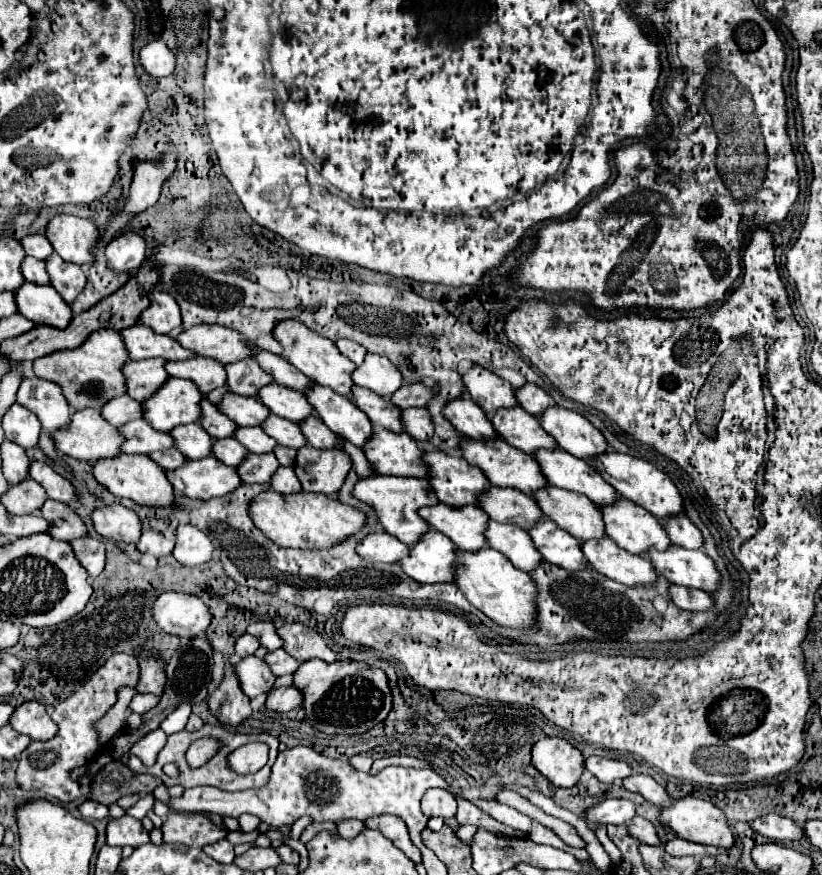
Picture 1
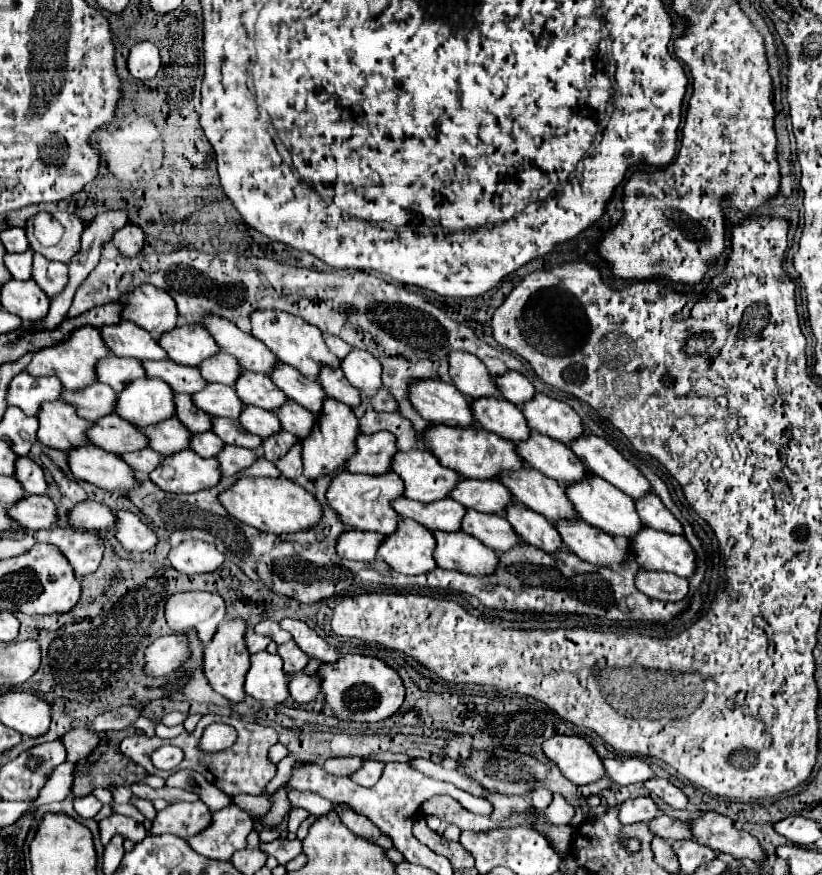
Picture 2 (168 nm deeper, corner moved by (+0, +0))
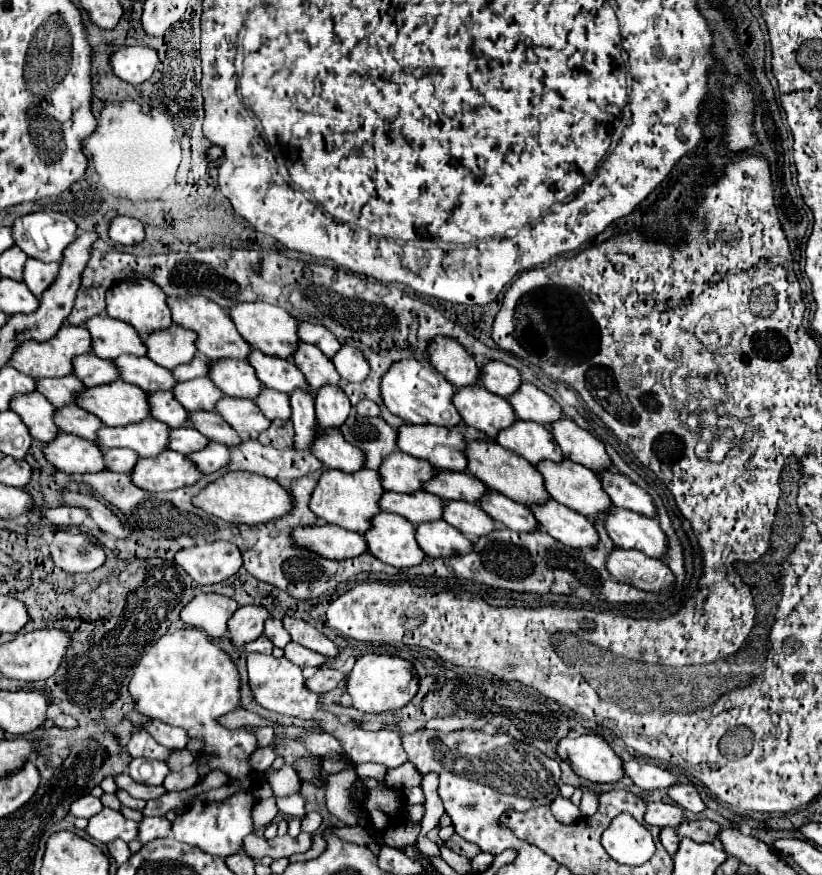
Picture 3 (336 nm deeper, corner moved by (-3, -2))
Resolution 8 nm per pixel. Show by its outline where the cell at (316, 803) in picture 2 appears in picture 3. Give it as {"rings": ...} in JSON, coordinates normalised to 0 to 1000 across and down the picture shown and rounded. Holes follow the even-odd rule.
{"rings":[[[345,874],[341,881],[328,881],[328,879],[326,879],[324,893],[328,895],[336,913],[350,911],[350,909],[363,906],[363,904],[367,902],[367,893],[365,893],[363,883],[360,883],[353,874]]]}

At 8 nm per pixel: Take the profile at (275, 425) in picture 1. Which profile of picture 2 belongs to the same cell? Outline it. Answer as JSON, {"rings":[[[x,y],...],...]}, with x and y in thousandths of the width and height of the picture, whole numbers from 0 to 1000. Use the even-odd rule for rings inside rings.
{"rings":[[[305,463],[296,465],[296,470],[291,474],[291,483],[296,490],[305,493],[308,497],[318,497],[318,502],[342,493],[339,479],[332,470],[325,470],[318,465],[305,465]]]}

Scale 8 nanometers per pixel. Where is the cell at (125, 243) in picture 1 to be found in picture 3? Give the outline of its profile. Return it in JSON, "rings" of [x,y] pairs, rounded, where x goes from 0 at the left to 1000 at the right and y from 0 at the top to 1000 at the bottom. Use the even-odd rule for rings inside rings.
{"rings":[[[141,248],[134,255],[134,273],[144,280],[168,280],[175,275],[175,257],[161,248]]]}

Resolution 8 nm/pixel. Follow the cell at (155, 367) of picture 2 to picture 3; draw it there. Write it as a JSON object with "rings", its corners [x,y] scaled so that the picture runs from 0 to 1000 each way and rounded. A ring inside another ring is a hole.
{"rings":[[[148,406],[141,410],[141,419],[146,422],[146,433],[180,449],[190,447],[209,447],[214,442],[214,433],[204,422],[190,417],[182,408],[165,408],[165,406]]]}

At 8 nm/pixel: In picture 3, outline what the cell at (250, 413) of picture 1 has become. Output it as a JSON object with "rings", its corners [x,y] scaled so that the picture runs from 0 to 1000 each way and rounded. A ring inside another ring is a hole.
{"rings":[[[253,431],[217,438],[209,449],[229,470],[263,470],[263,458],[273,454]]]}

